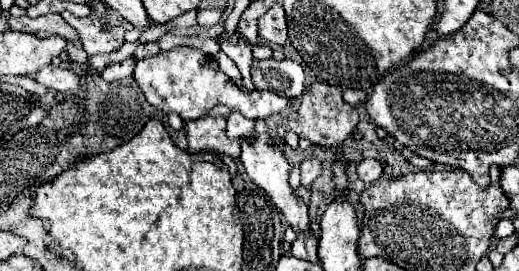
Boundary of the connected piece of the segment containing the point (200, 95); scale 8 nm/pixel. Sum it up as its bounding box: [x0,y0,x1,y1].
[134,47,292,121]

